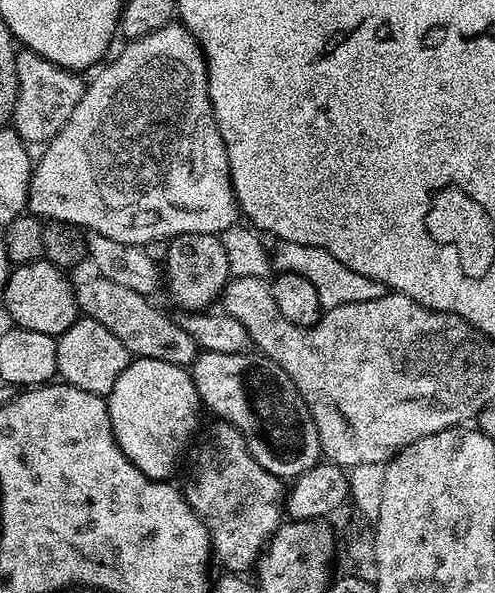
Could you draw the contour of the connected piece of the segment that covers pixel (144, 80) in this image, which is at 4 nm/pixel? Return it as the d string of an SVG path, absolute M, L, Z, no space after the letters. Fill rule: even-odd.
M170 24L142 38L134 38L126 46L129 47L114 62L106 61L96 71L98 74L94 76L93 82L91 78L86 85L79 104L75 104L75 112L71 112L69 122L63 124L61 131L42 149L45 151L42 152L41 158L39 154L36 159L29 185L28 213L45 220L54 218L70 222L86 232L102 234L111 240L119 240L123 244L132 246L148 247L149 242L157 242L160 238L172 240L181 234L219 236L238 221L239 207L233 191L233 181L229 175L227 148L223 144L223 136L219 136L219 128L215 124L215 112L211 108L209 99L209 68L205 61L205 53L195 40L195 36L191 36L180 24Z

